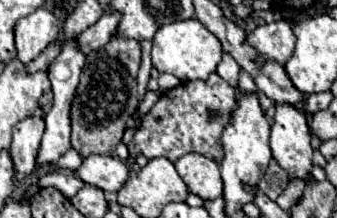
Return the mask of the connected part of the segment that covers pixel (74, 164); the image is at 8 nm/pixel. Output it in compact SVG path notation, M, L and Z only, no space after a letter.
M68 148L68 152L58 160L58 166L64 168L64 170L72 170L74 172L80 166L80 162L82 162L82 156L74 148Z

